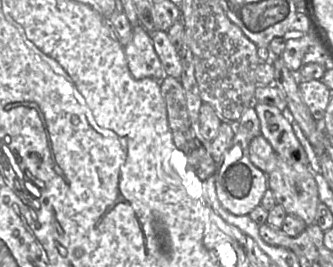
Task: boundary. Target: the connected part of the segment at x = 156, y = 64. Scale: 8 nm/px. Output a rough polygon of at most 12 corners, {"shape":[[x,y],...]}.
{"shape":[[132,26],[124,46],[135,79],[164,76],[151,36]]}

